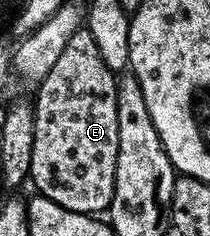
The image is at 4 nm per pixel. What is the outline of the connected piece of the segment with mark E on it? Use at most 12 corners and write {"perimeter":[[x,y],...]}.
{"perimeter":[[74,32],[34,99],[30,182],[112,204],[117,75]]}

